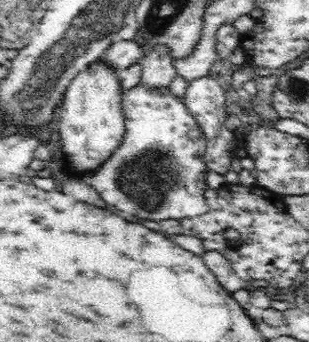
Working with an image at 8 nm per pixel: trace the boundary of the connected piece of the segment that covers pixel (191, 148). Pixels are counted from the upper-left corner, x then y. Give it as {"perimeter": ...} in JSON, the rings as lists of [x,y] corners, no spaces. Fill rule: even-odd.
{"perimeter":[[[136,86],[123,92],[119,98],[123,114],[123,135],[118,148],[100,168],[88,178],[89,185],[98,192],[100,200],[126,214],[138,216],[139,220],[178,220],[186,216],[198,216],[206,212],[202,196],[206,190],[204,165],[197,157],[203,147],[203,136],[199,128],[183,108],[181,99],[174,97],[166,88],[146,92]]]}

